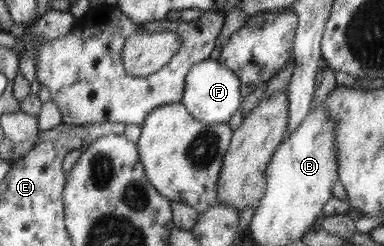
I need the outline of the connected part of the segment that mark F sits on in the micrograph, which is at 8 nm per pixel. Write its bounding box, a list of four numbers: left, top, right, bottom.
[181,56,242,124]

